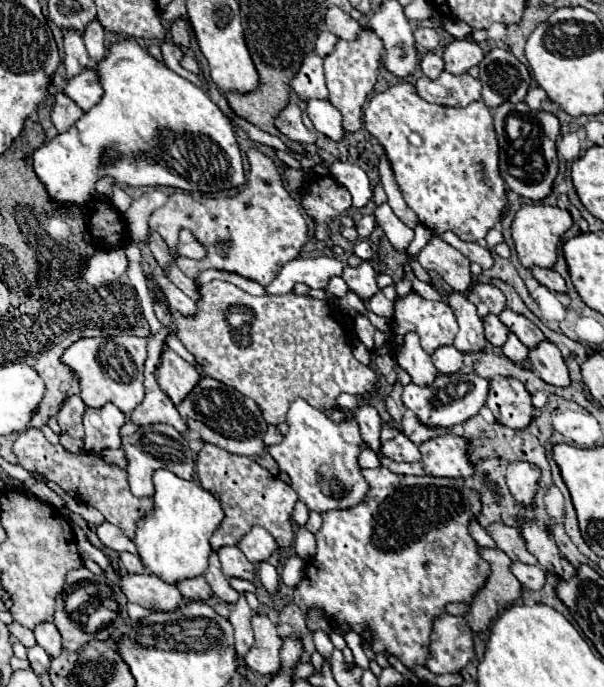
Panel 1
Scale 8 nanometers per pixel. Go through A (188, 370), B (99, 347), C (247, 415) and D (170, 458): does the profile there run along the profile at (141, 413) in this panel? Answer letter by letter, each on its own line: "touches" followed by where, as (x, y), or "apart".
A: touches (160, 387)
B: touches (144, 390)
C: touches (181, 416)
D: touches (165, 423)

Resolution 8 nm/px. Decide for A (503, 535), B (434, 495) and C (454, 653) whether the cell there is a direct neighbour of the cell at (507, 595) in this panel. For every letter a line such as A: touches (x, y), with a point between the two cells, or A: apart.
A: touches (505, 553)
B: touches (485, 578)
C: touches (468, 624)

